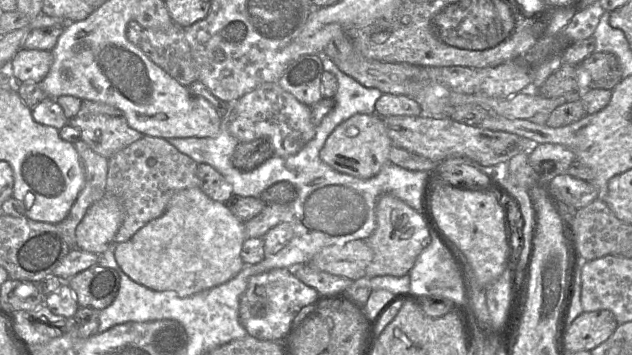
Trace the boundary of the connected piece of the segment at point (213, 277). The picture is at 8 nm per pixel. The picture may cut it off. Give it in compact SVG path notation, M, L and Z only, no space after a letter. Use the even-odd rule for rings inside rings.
M200 187L177 192L165 212L148 222L133 237L114 245L118 265L134 282L154 291L171 291L179 297L189 297L224 284L238 275L245 266L241 250L245 241L245 223L225 205L209 198Z

